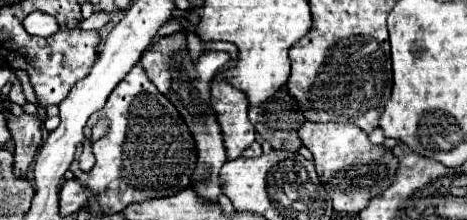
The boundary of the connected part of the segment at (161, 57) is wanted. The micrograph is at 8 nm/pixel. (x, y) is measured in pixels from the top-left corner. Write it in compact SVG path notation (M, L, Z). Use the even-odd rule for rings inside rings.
M180 29L178 33L160 37L156 43L152 43L152 49L148 49L140 65L144 67L148 79L158 87L162 95L166 95L182 119L186 121L194 143L196 143L196 169L192 171L190 177L190 187L194 193L206 201L206 203L218 203L218 197L224 193L222 191L222 179L220 179L220 167L226 163L226 147L224 147L224 137L220 131L220 123L216 119L214 107L212 107L212 95L210 95L210 83L212 77L230 61L230 53L226 51L202 51L198 59L192 59L188 43L186 43L186 31Z

